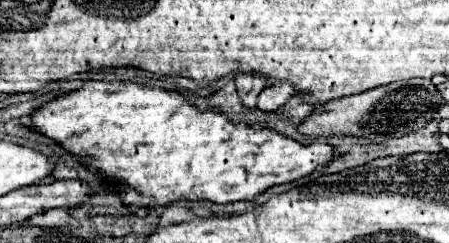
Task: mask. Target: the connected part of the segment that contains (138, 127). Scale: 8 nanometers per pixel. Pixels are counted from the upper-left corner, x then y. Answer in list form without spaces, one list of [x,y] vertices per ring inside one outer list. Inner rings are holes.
[[[130,81],[84,83],[80,89],[44,103],[30,117],[30,127],[34,131],[56,141],[88,169],[102,171],[106,181],[112,181],[118,187],[124,185],[122,203],[136,209],[162,207],[180,199],[212,201],[222,205],[250,201],[274,185],[302,179],[318,165],[332,161],[332,147],[326,143],[312,143],[306,147],[272,129],[254,129],[242,123],[234,125],[218,111],[198,111],[180,93],[168,93],[148,85],[142,87]]]

